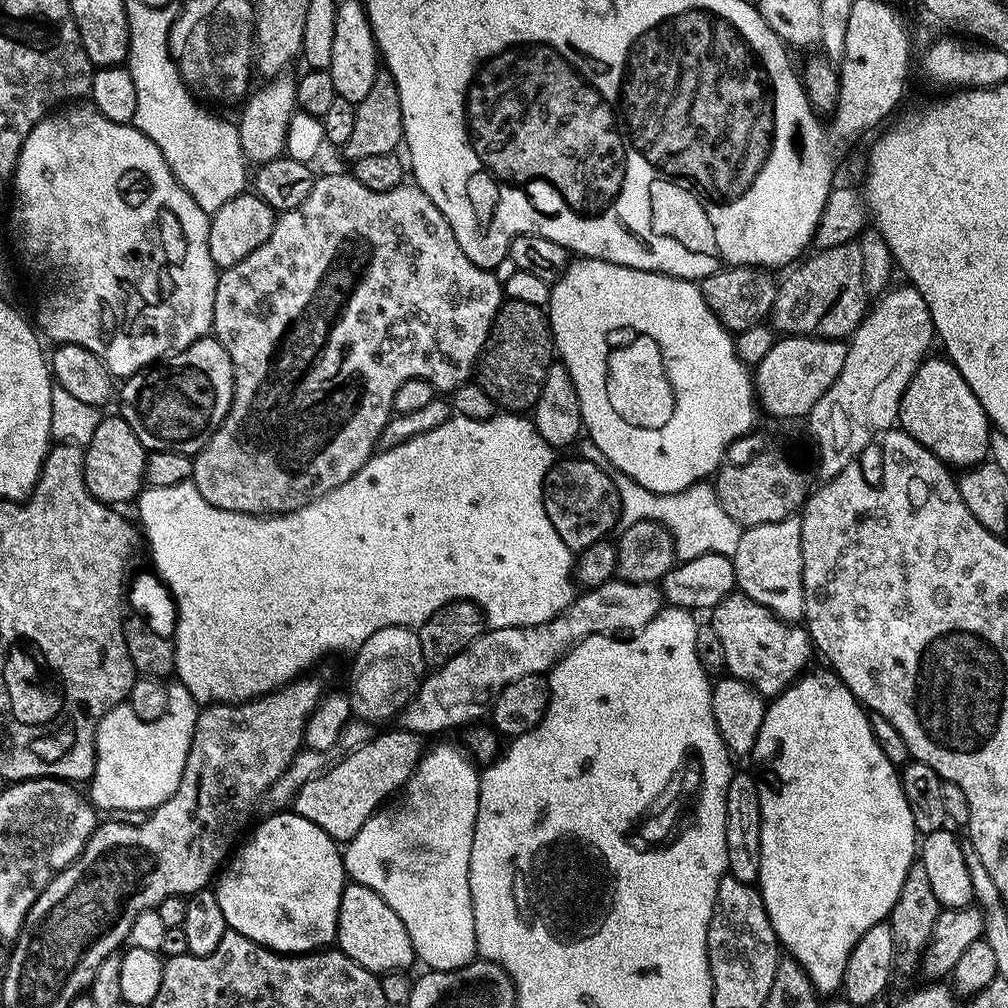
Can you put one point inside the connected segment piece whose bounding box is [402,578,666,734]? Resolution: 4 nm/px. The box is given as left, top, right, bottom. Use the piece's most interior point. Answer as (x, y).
(461, 691)

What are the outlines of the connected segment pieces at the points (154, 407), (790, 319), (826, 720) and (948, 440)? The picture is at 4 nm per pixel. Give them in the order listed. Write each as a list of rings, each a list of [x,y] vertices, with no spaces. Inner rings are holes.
[[[214,338],[195,340],[189,348],[182,348],[179,352],[169,355],[166,362],[157,363],[127,377],[123,381],[124,389],[119,389],[119,415],[130,426],[130,430],[142,442],[148,452],[158,450],[174,450],[187,456],[195,457],[203,450],[206,442],[218,430],[218,426],[226,418],[232,401],[232,363],[230,354]]]
[[[859,243],[822,248],[815,254],[817,256],[801,259],[791,269],[793,272],[779,281],[770,317],[771,327],[784,336],[817,335],[824,340],[844,340],[856,331],[870,307],[870,295],[863,285]]]
[[[831,670],[811,672],[799,677],[796,683],[790,685],[785,692],[781,692],[765,707],[762,730],[758,730],[756,744],[750,753],[750,760],[756,763],[755,771],[758,773],[756,785],[760,791],[762,806],[762,862],[758,887],[760,896],[764,899],[766,914],[774,926],[776,936],[780,939],[783,951],[804,967],[817,993],[836,994],[841,991],[846,962],[858,938],[862,938],[862,934],[866,934],[870,926],[885,923],[892,913],[892,907],[902,890],[908,868],[913,864],[918,852],[918,833],[914,826],[914,818],[910,818],[910,806],[900,785],[897,765],[890,763],[886,754],[882,754],[868,721],[869,713],[835,672]]]
[[[943,355],[926,358],[906,386],[900,403],[899,431],[910,434],[926,450],[956,470],[975,468],[990,456],[990,421],[966,378]]]

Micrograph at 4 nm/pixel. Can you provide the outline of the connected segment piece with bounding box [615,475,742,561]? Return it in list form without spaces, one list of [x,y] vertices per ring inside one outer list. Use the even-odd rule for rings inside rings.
[[[617,475],[615,482],[617,490],[620,492],[619,523],[627,526],[639,520],[657,520],[659,524],[666,525],[676,547],[677,561],[693,560],[702,554],[710,554],[711,552],[717,552],[731,558],[734,550],[738,550],[738,538],[742,531],[741,525],[736,524],[734,518],[730,518],[730,514],[726,514],[726,510],[722,510],[717,489],[713,485],[711,488],[711,483],[701,482],[674,494],[654,494],[642,486],[638,486],[627,476]]]

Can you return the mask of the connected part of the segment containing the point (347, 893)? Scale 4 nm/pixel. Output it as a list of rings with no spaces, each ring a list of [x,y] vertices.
[[[345,883],[340,899],[335,943],[339,951],[377,974],[411,969],[411,964],[416,960],[410,934],[406,934],[406,926],[402,926],[402,918],[390,910],[388,903],[379,894],[361,884]]]

